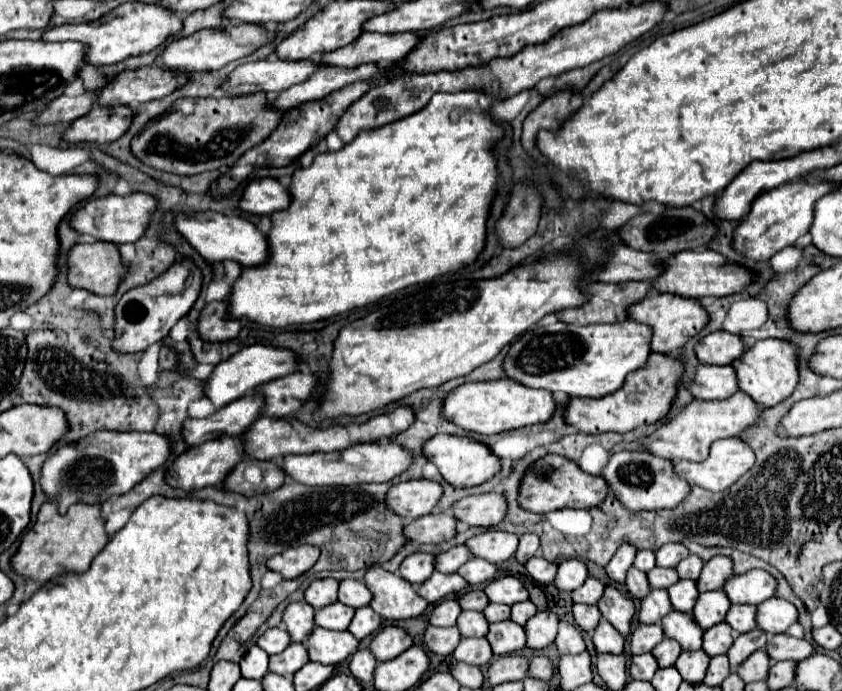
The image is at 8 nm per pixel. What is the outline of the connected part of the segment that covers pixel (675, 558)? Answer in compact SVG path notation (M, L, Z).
M667 543L661 549L657 549L655 555L657 555L659 567L675 567L681 559L685 559L689 555L689 551L681 543Z

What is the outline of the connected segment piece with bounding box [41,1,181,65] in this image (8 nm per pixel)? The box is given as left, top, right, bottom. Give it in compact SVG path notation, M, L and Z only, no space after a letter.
M129 1L119 5L117 9L105 13L101 19L81 25L61 25L47 29L41 37L41 41L79 41L83 43L85 55L83 61L89 65L113 65L119 63L131 55L147 53L159 47L169 35L175 35L181 31L181 17L171 13L169 9L163 9L161 5L147 5L139 1Z

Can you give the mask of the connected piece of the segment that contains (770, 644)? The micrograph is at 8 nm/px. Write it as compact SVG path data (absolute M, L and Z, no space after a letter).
M767 635L765 651L773 663L783 659L797 663L801 659L807 659L813 653L813 645L807 643L805 639L795 639L789 635Z

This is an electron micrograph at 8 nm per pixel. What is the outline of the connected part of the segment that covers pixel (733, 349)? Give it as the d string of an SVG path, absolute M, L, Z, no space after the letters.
M725 331L709 333L693 347L697 359L707 365L731 365L739 355L743 355L745 347L739 335L731 335Z

